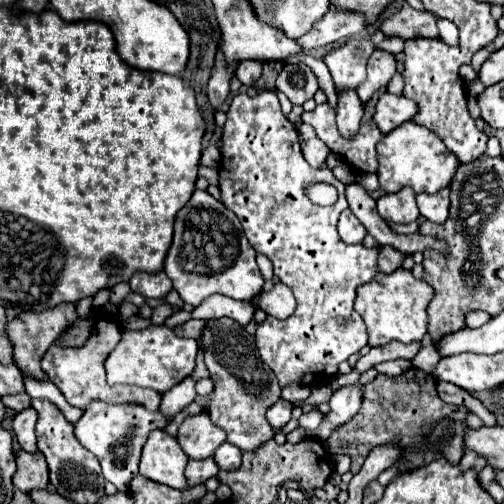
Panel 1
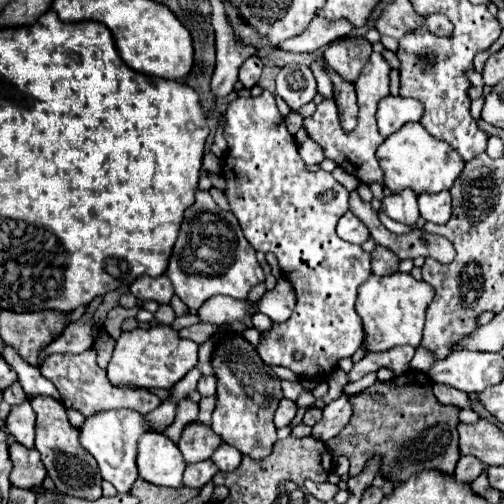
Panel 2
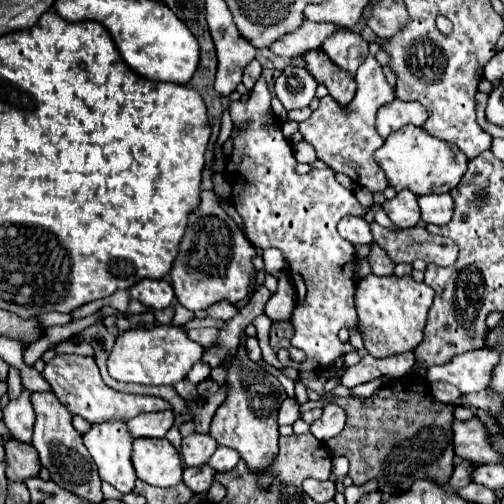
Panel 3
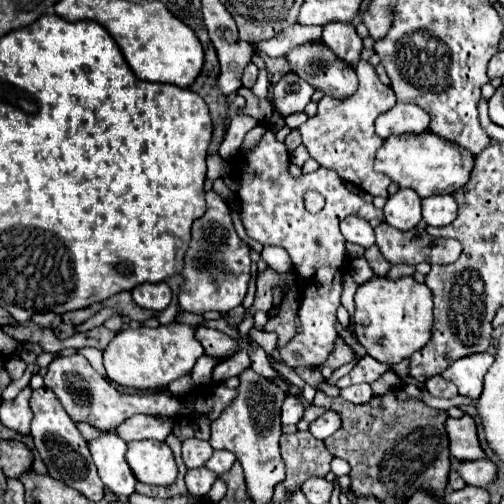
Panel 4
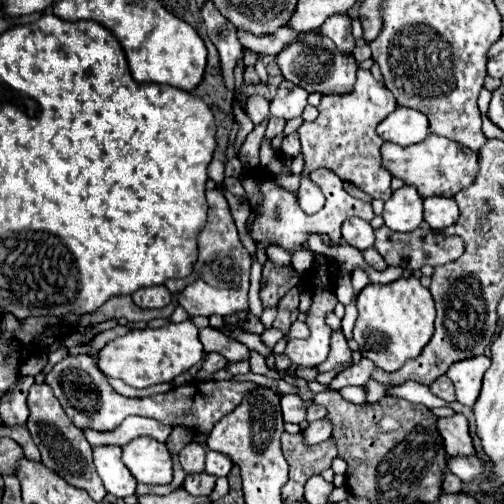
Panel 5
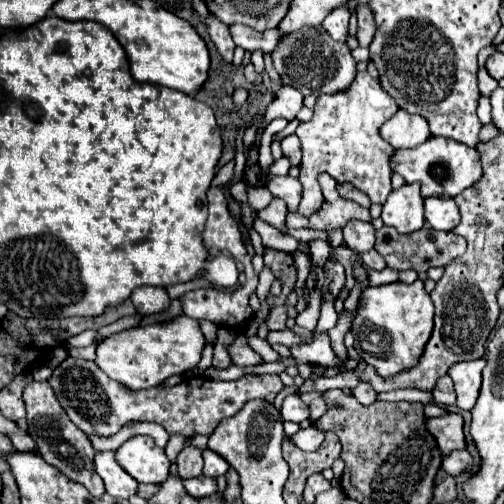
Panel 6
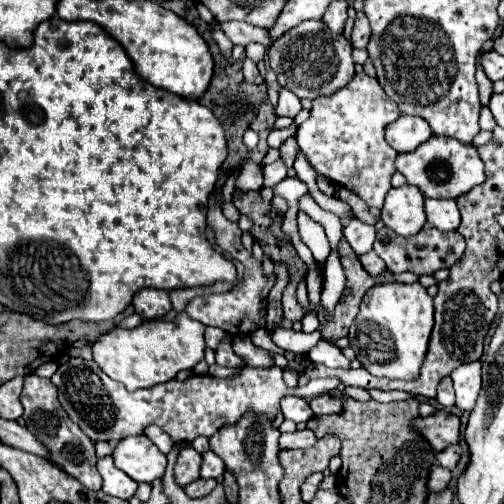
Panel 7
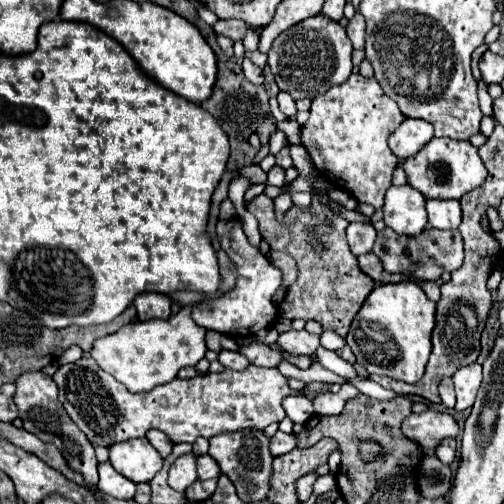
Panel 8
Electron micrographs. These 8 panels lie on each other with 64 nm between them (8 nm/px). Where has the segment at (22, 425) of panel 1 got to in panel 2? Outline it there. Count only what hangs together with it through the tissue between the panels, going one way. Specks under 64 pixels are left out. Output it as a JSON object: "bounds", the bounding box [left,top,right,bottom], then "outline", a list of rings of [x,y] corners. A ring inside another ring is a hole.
{"bounds":[6,400,36,448],"outline":[[[28,400],[18,406],[10,406],[6,428],[16,438],[16,442],[24,444],[26,448],[34,448],[34,422],[36,422],[36,414]]]}

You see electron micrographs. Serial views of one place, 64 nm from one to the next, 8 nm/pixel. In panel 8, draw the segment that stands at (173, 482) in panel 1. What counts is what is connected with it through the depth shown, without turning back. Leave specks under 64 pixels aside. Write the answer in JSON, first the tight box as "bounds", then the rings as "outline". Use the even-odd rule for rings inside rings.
{"bounds":[108,438,162,484],"outline":[[[134,438],[110,446],[108,462],[116,472],[136,484],[150,482],[162,468],[162,456],[146,438]]]}

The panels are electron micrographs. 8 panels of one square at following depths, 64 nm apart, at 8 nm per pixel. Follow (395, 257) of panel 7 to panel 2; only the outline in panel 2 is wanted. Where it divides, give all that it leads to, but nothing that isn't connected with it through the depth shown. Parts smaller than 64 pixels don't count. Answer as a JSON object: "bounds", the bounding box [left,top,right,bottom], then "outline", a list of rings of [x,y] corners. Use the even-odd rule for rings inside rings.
{"bounds":[350,190,456,264],"outline":[[[356,190],[350,194],[350,204],[352,204],[350,206],[352,212],[368,226],[368,230],[370,230],[372,238],[376,240],[376,244],[392,250],[400,260],[418,258],[418,256],[434,258],[442,264],[448,264],[448,262],[454,260],[454,256],[456,256],[454,244],[450,240],[446,240],[444,236],[428,234],[422,228],[412,228],[408,232],[408,236],[396,236],[380,224],[378,214],[372,210],[370,204],[360,200]]]}

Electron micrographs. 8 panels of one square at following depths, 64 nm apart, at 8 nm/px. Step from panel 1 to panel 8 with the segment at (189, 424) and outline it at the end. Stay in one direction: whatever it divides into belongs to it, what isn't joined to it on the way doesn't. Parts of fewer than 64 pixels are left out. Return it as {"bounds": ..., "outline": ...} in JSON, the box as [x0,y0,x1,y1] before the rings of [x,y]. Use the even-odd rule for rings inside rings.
{"bounds":[168,454,196,492],"outline":[[[184,454],[180,456],[168,470],[168,486],[184,492],[190,484],[196,480],[196,456],[194,454]]]}

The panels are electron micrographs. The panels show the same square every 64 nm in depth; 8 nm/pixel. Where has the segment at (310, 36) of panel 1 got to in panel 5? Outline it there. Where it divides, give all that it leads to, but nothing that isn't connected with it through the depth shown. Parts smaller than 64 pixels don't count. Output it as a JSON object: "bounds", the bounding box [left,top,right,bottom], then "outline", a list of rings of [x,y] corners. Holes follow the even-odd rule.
{"bounds":[236,26,300,56],"outline":[[[284,26],[284,28],[278,28],[276,32],[268,34],[268,36],[252,36],[250,32],[244,32],[244,30],[236,30],[238,32],[238,40],[240,44],[250,50],[250,52],[256,52],[260,56],[276,56],[286,44],[290,44],[292,40],[296,40],[296,36],[300,32]]]}

